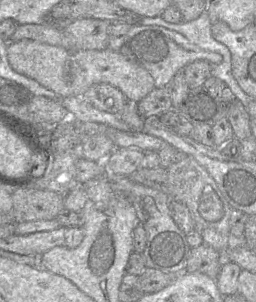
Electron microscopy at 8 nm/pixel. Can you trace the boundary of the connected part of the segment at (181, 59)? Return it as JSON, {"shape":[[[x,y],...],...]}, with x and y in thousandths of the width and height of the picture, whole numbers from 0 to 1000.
{"shape":[[[512,86],[469,175],[508,202],[566,225],[598,255],[605,288],[652,288],[680,252],[711,235],[727,215],[758,202],[809,202],[820,212],[855,212],[867,202],[867,185],[852,175],[805,169],[777,152],[746,142],[715,116],[645,96],[625,86]]]}

